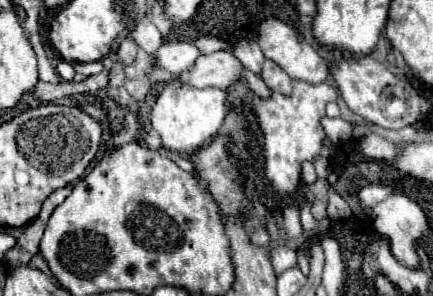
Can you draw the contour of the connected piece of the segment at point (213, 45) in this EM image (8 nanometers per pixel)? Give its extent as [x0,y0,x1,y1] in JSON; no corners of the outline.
[195,36,233,54]

